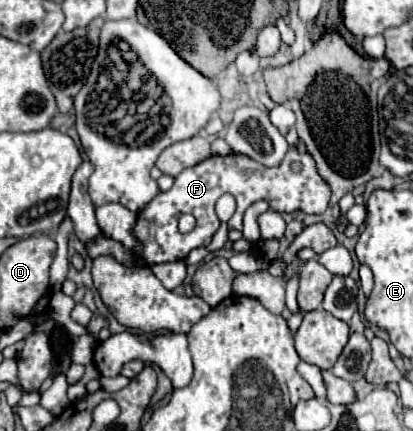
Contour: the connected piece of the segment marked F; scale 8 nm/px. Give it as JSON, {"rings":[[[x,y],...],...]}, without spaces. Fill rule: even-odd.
{"rings":[[[294,149],[288,151],[286,159],[280,167],[262,167],[254,163],[246,155],[226,155],[226,157],[208,157],[206,161],[184,169],[176,179],[170,191],[158,193],[146,207],[138,213],[136,225],[132,229],[134,239],[142,245],[142,251],[136,253],[134,249],[124,249],[120,241],[114,241],[100,233],[92,241],[86,243],[86,253],[90,259],[96,259],[100,255],[110,255],[118,263],[126,267],[150,267],[156,263],[170,263],[170,261],[182,261],[188,257],[188,253],[196,247],[208,247],[212,235],[218,231],[218,217],[214,213],[214,203],[220,195],[232,193],[236,197],[236,213],[228,221],[228,229],[242,229],[242,215],[246,207],[256,203],[258,199],[268,199],[270,209],[278,213],[292,213],[292,211],[306,211],[306,213],[324,213],[330,201],[330,187],[322,183],[314,161],[310,155],[298,153]],[[292,165],[298,165],[298,171],[292,169]],[[180,213],[192,213],[196,217],[194,231],[182,235],[178,231],[178,217]]]}

